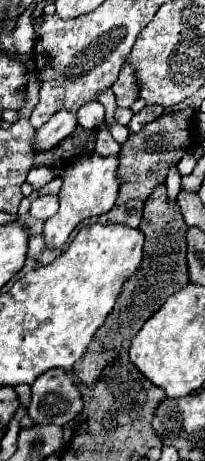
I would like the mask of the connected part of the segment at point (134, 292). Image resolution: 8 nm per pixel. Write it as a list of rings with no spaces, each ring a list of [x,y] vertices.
[[[158,185],[152,195],[144,201],[144,215],[140,231],[146,235],[144,261],[140,269],[124,283],[124,289],[106,317],[106,321],[96,331],[84,357],[74,365],[76,377],[84,385],[94,385],[102,369],[112,363],[120,353],[128,351],[130,339],[140,331],[144,321],[160,309],[160,305],[178,289],[188,285],[188,265],[186,265],[186,223],[178,209],[178,203],[170,203],[166,195],[166,185]]]

